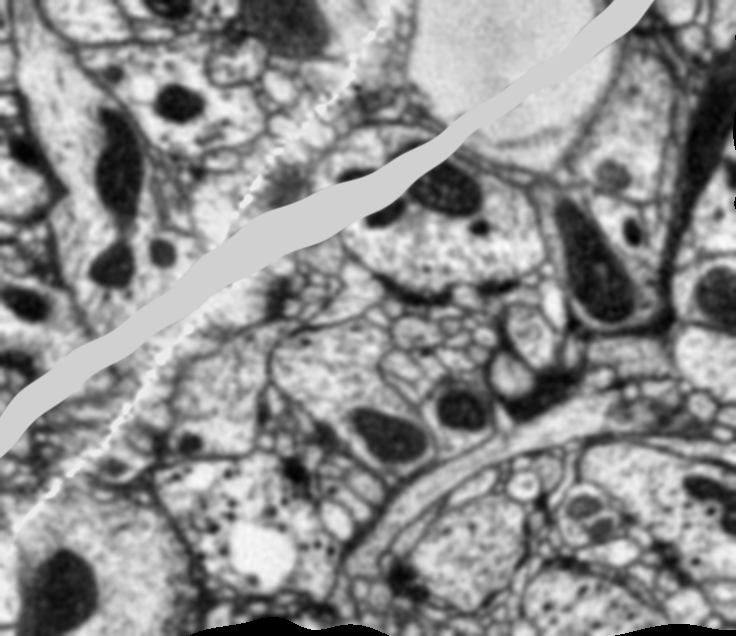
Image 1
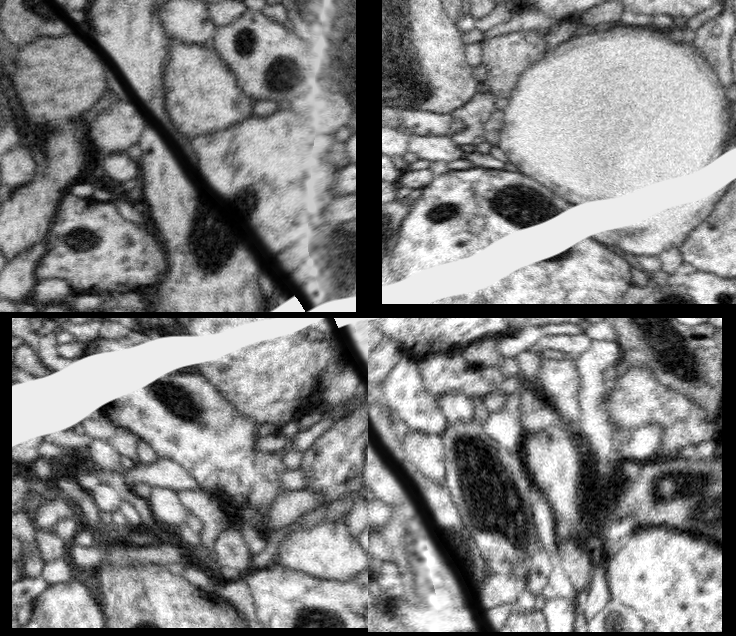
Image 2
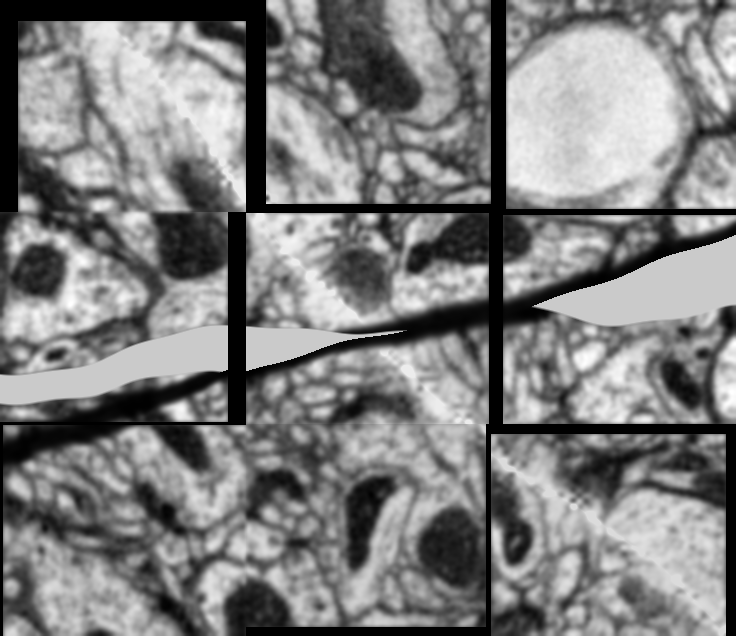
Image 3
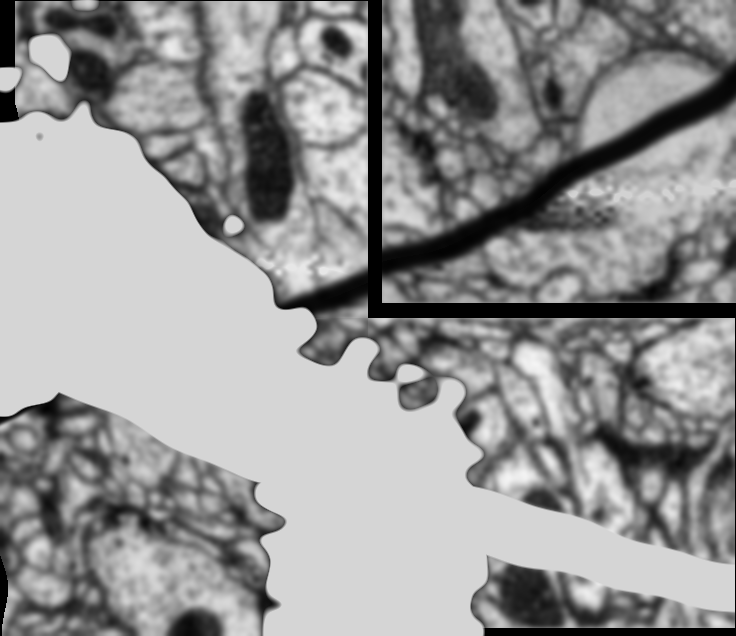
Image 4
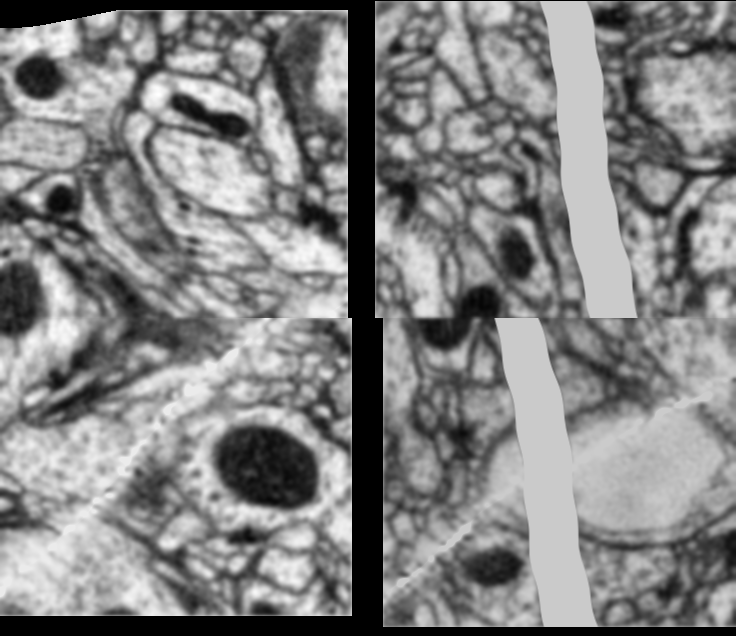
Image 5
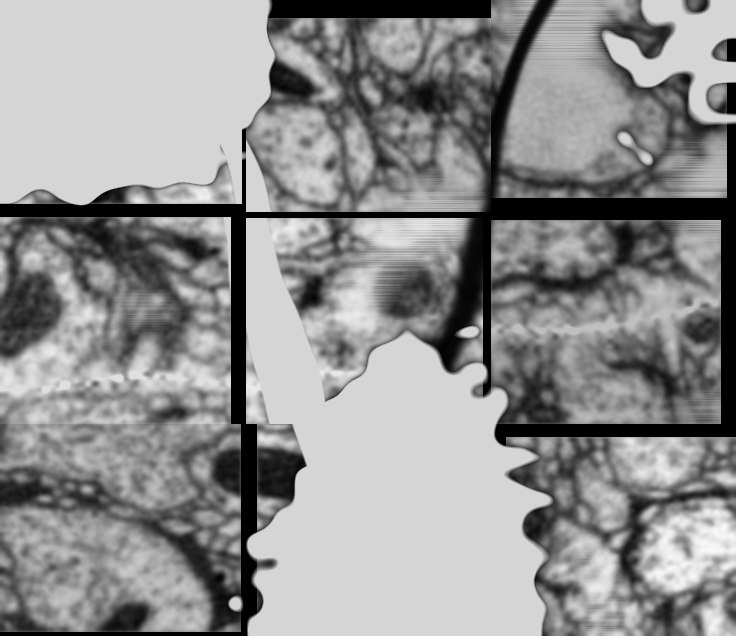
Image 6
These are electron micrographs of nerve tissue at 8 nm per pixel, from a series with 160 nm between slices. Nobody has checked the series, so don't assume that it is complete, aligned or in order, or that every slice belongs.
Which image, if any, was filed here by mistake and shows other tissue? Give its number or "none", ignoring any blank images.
none

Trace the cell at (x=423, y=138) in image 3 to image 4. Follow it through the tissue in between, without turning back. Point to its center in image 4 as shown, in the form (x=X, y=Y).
(x=543, y=159)

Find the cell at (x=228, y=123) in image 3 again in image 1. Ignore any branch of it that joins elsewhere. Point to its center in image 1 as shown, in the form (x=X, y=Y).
(x=76, y=2)

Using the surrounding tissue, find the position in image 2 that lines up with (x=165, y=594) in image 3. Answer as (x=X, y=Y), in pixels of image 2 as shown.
(x=220, y=602)

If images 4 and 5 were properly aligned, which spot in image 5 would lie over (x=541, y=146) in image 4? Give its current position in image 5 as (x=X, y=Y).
(x=441, y=474)

